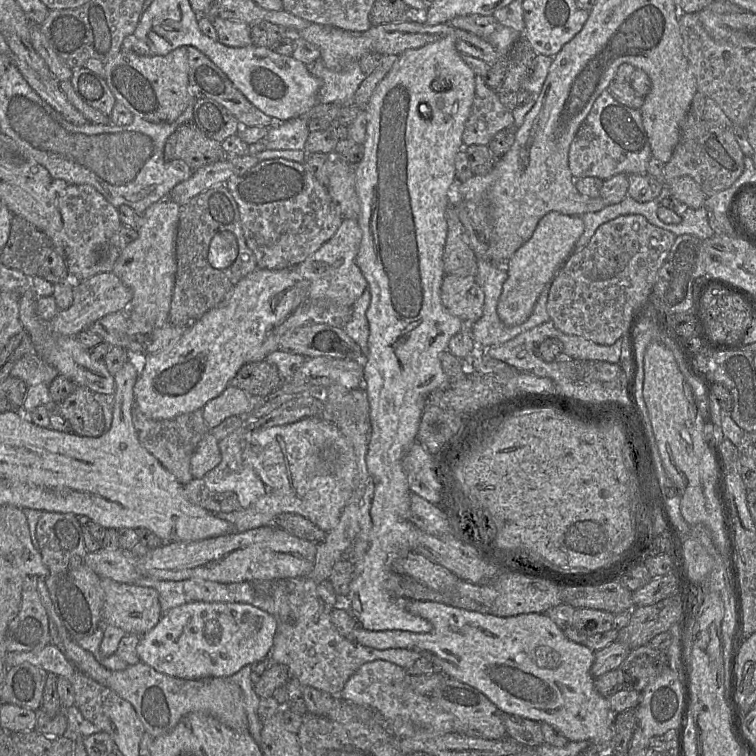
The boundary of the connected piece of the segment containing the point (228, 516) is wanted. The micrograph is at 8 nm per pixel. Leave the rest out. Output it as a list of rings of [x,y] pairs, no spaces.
[[[232,416],[210,430],[219,441],[222,459],[202,480],[212,492],[235,492],[242,507],[216,516],[233,524],[237,531],[276,527],[275,522],[283,513],[299,514],[326,533],[337,526],[354,490],[357,464],[351,442],[335,424],[310,416],[287,425],[248,430],[244,428],[244,417]]]

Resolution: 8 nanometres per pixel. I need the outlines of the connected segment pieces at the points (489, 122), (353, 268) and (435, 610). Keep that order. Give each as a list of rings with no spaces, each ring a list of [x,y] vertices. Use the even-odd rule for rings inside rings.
[[[476,75],[475,96],[462,135],[463,147],[488,146],[495,134],[512,126],[512,111],[500,102],[497,92],[486,85],[484,78]]]
[[[344,219],[335,234],[319,250],[296,266],[297,272],[308,282],[308,301],[331,301],[352,306],[367,288],[367,282],[356,264],[362,239],[357,220]]]
[[[409,599],[404,607],[413,615],[419,616],[432,624],[432,630],[427,633],[413,633],[408,631],[390,630],[390,631],[369,631],[356,625],[353,631],[353,640],[362,646],[374,648],[377,650],[387,649],[407,649],[419,652],[423,656],[430,658],[438,667],[441,673],[446,677],[453,678],[459,682],[465,683],[484,694],[501,712],[519,717],[547,723],[560,732],[572,742],[583,740],[591,741],[592,746],[599,748],[603,753],[610,748],[613,737],[613,717],[614,713],[610,708],[608,698],[602,696],[594,687],[594,677],[591,674],[591,667],[595,658],[595,651],[584,644],[575,643],[569,640],[564,631],[546,613],[527,613],[509,617],[498,617],[486,612],[469,611],[462,608],[452,607],[443,603],[433,601],[419,601]]]

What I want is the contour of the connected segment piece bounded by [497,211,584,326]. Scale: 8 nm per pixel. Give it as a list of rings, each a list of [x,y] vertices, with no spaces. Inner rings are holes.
[[[553,211],[541,218],[532,237],[503,265],[507,279],[497,305],[497,314],[503,324],[516,326],[529,318],[542,290],[546,284],[552,282],[559,269],[573,253],[583,232],[584,222],[580,216]]]

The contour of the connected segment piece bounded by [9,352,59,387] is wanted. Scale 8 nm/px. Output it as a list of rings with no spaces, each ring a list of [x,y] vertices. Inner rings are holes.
[[[35,352],[25,355],[10,371],[12,377],[23,380],[29,387],[38,384],[50,385],[59,375],[56,368],[43,361]]]

